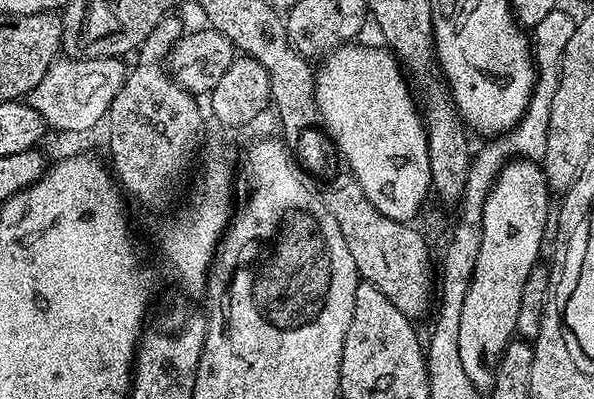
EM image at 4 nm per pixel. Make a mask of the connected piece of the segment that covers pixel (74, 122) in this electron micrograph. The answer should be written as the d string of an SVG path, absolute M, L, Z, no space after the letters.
M81 57L79 59L57 59L42 75L42 83L30 94L32 109L43 119L49 130L61 129L64 133L84 133L103 122L108 108L124 86L125 62L119 57Z

